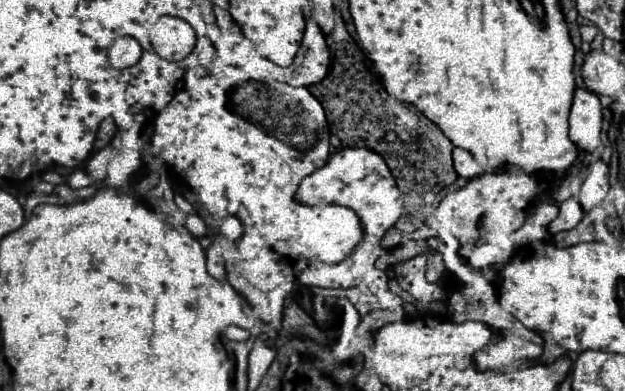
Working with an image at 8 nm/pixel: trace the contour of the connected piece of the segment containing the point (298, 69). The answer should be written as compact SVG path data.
M307 20L307 30L301 46L287 68L273 68L273 78L291 86L313 86L327 76L330 68L330 51L326 36L315 20Z

